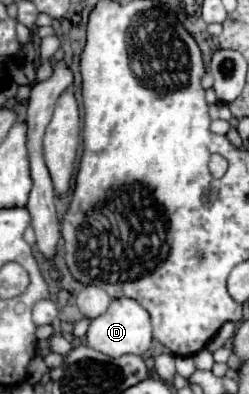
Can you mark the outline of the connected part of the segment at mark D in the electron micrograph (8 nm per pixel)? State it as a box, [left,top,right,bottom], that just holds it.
[86,299,152,357]

